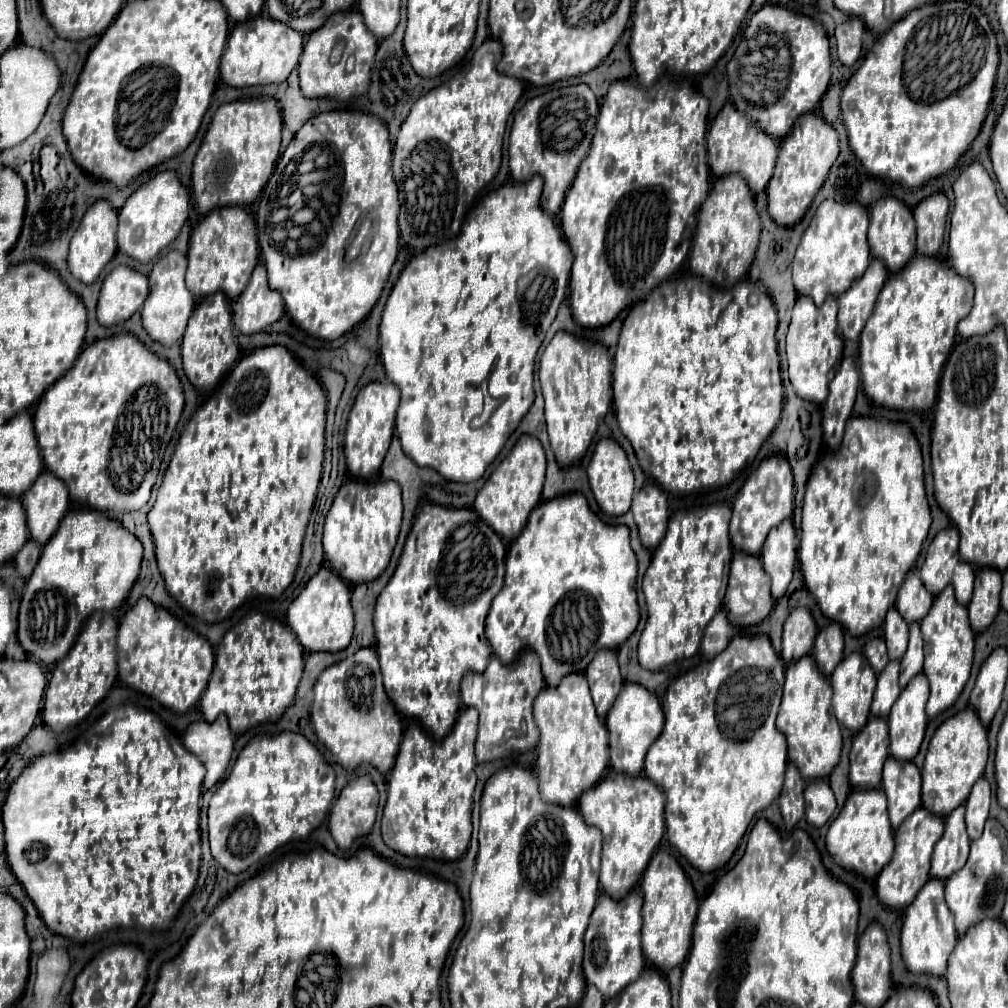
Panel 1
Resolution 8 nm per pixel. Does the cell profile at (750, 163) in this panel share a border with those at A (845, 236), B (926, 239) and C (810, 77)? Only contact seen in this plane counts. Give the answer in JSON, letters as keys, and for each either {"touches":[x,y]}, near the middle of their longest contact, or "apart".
{"A":"apart","B":"apart","C":{"touches":[754,121]}}

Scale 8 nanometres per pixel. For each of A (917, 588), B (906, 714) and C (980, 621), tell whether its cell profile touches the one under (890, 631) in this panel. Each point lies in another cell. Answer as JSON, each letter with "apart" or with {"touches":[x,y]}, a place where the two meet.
{"A":{"touches":[901,615]},"B":"apart","C":"apart"}

